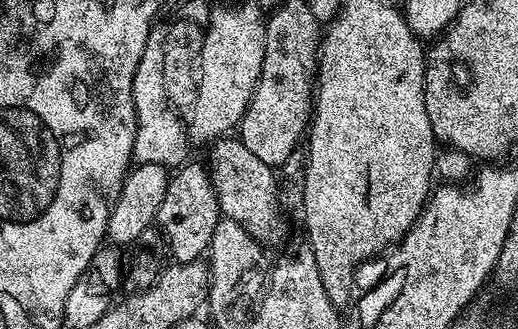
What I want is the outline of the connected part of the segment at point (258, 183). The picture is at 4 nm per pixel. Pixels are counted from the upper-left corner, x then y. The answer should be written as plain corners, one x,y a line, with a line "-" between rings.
222,136
208,147
208,169
211,171
213,187
219,200
219,208
224,217
235,220
262,247
277,246
289,234
285,223
286,211
282,209
279,178
274,167
263,164
241,142
237,136

